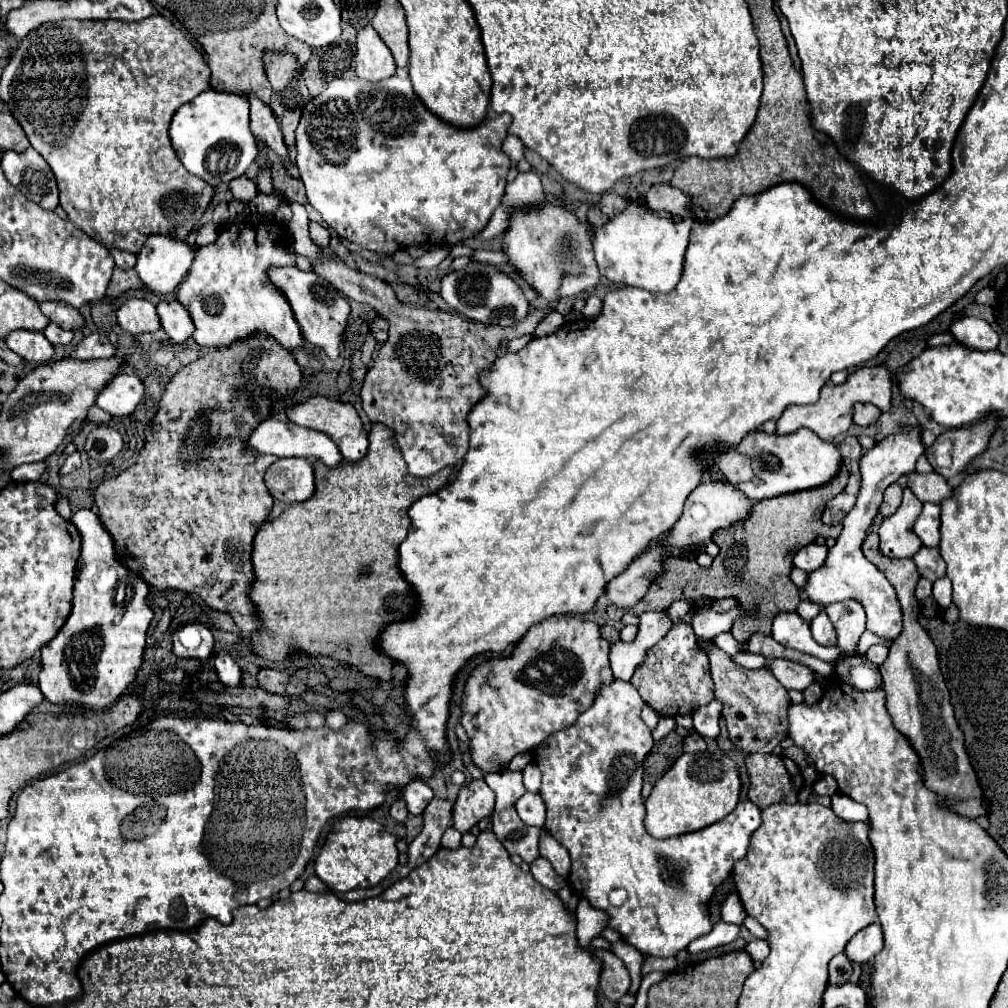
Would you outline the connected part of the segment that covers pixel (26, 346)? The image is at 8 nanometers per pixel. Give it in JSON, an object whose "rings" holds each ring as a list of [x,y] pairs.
{"rings":[[[15,330],[5,338],[5,344],[21,358],[35,364],[45,364],[55,356],[53,344],[41,332]]]}

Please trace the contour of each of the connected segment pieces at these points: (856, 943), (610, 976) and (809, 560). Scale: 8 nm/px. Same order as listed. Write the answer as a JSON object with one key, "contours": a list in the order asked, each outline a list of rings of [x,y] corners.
{"contours":[[[[879,922],[857,932],[845,946],[845,956],[853,962],[869,962],[883,948],[883,932]]],[[[597,950],[597,956],[603,962],[603,972],[601,972],[601,992],[605,994],[607,1000],[617,1002],[621,1000],[629,988],[631,988],[631,976],[629,970],[625,968],[623,960],[617,958],[609,950]]],[[[809,544],[801,550],[797,550],[795,554],[795,566],[805,570],[805,572],[815,572],[817,568],[821,568],[825,564],[827,558],[827,546],[819,546],[819,544]]]]}

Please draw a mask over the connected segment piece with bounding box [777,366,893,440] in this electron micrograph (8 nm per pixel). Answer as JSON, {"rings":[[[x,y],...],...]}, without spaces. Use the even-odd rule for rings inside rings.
{"rings":[[[873,366],[873,368],[859,368],[857,372],[851,372],[849,378],[835,386],[831,382],[827,382],[821,388],[821,398],[811,404],[811,406],[797,406],[791,404],[783,416],[777,420],[777,434],[791,434],[799,428],[809,428],[811,432],[815,432],[821,440],[833,440],[837,434],[843,434],[849,430],[849,426],[853,424],[853,406],[855,402],[869,402],[875,404],[877,408],[881,408],[883,412],[887,412],[891,408],[891,376],[887,372],[885,366]]]}

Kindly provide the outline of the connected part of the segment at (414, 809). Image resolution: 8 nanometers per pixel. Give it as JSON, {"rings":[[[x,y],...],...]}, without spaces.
{"rings":[[[415,780],[415,782],[407,784],[407,790],[403,790],[401,798],[405,800],[409,814],[423,814],[423,810],[427,808],[427,804],[433,798],[433,792],[423,780]]]}

